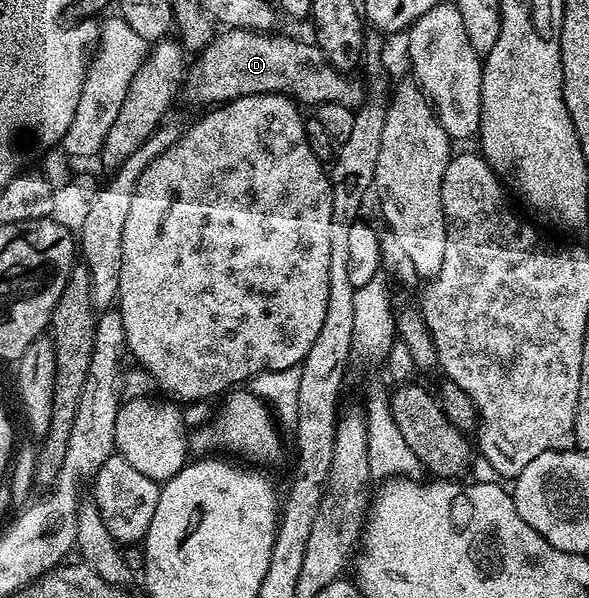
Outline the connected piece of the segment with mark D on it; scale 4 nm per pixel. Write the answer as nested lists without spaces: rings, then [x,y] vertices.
[[[227,28],[213,37],[202,52],[189,62],[184,78],[184,97],[202,107],[217,107],[237,97],[253,93],[284,93],[303,106],[317,107],[324,103],[339,101],[344,107],[355,110],[364,100],[364,85],[350,73],[341,73],[329,59],[318,50],[317,44],[309,40],[297,41],[294,37],[270,37],[269,32],[256,29]]]

